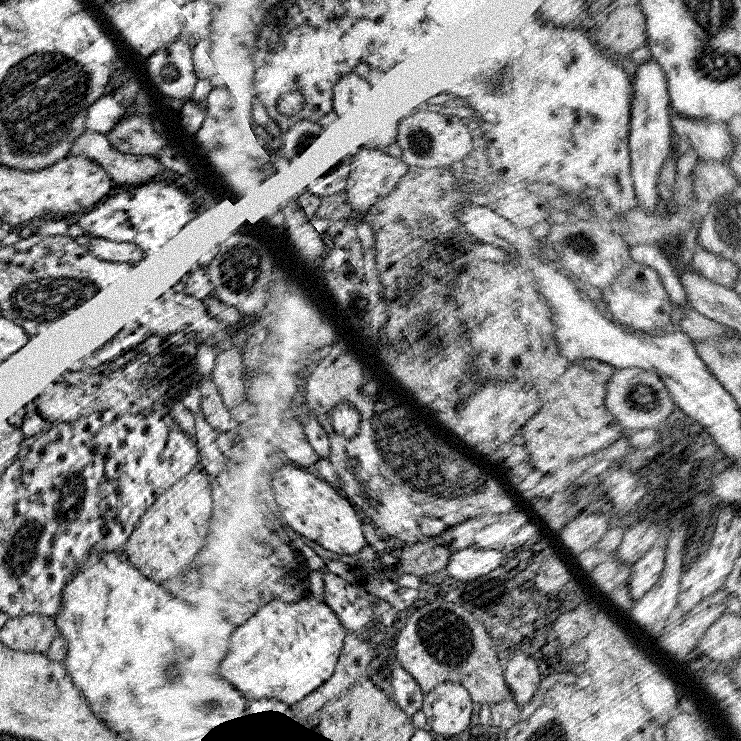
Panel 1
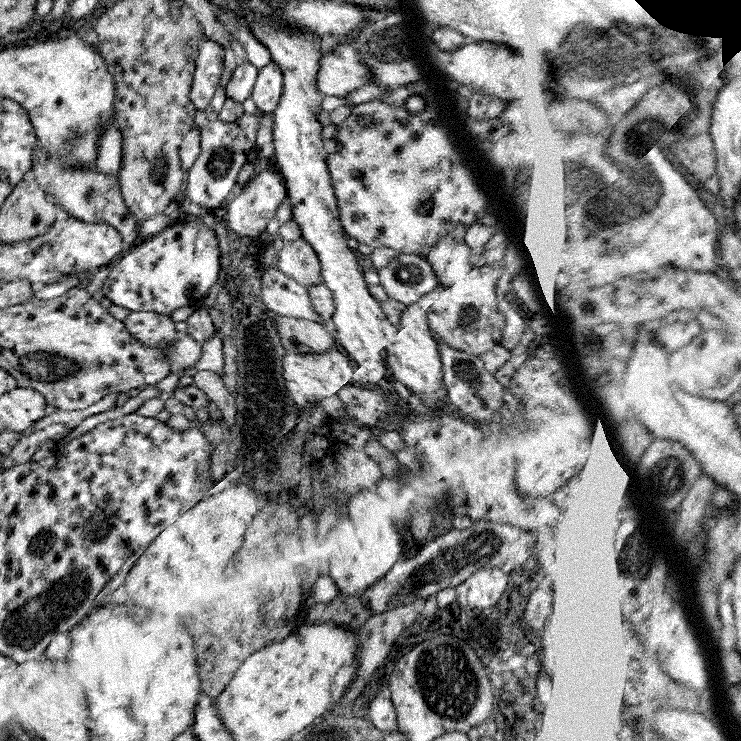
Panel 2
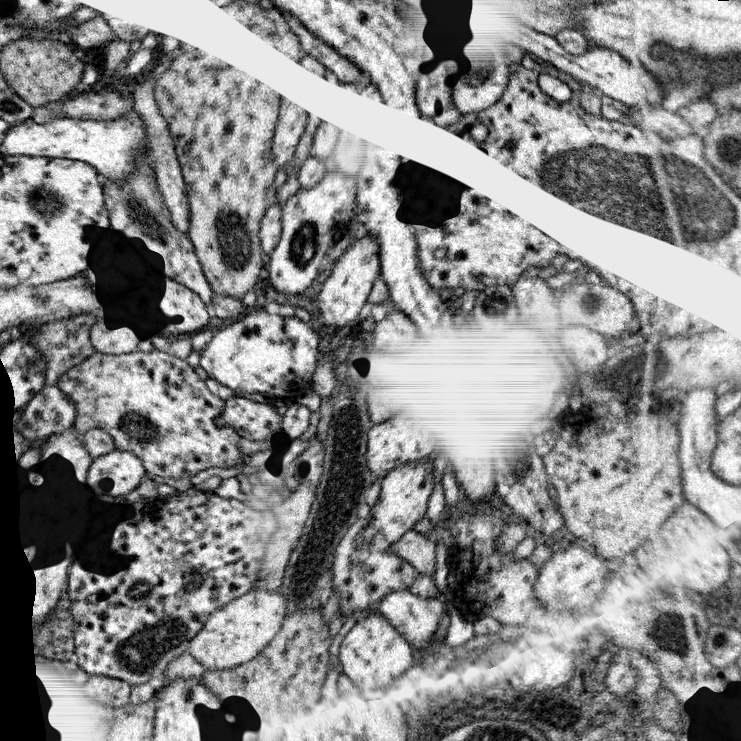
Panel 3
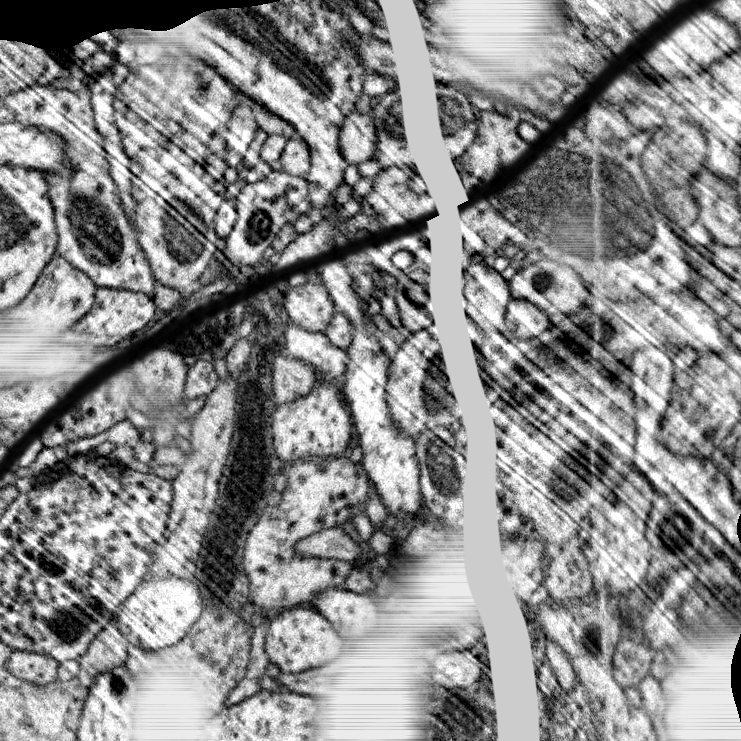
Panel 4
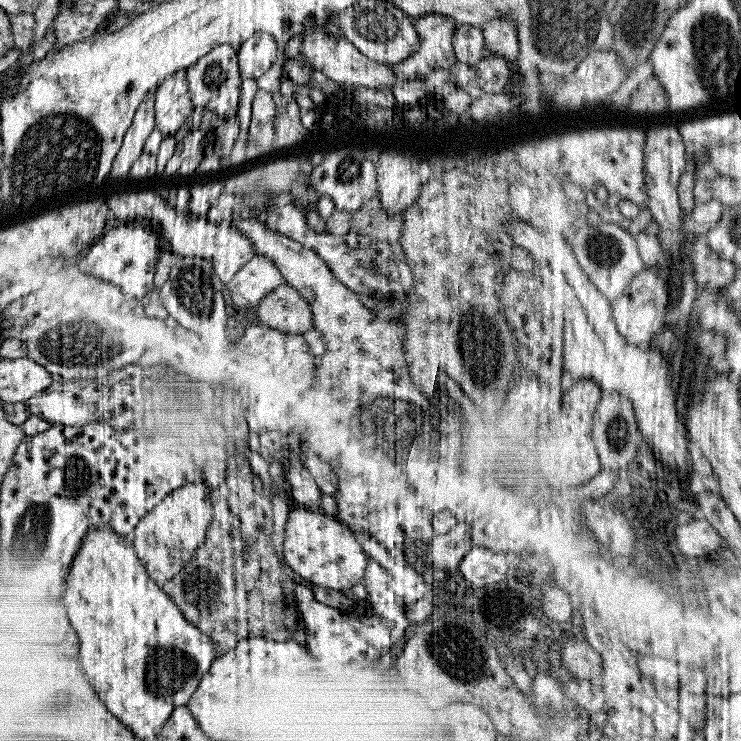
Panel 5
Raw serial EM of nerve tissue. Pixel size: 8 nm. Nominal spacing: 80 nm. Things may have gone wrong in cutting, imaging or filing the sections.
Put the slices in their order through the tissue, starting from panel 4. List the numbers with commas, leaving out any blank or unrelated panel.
4, 3, 2, 1, 5

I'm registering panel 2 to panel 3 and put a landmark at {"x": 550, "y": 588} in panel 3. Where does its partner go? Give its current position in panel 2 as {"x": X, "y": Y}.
{"x": 520, "y": 483}

